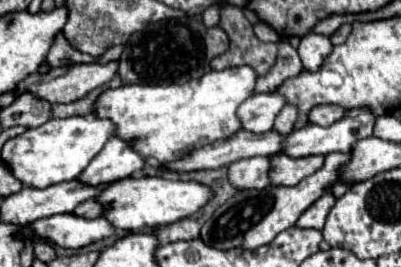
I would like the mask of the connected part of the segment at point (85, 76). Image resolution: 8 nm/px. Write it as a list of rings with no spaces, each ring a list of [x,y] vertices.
[[[118,60],[108,64],[66,64],[54,68],[50,74],[30,74],[16,88],[18,94],[30,90],[48,102],[74,102],[84,98],[90,90],[104,86],[118,72]]]

